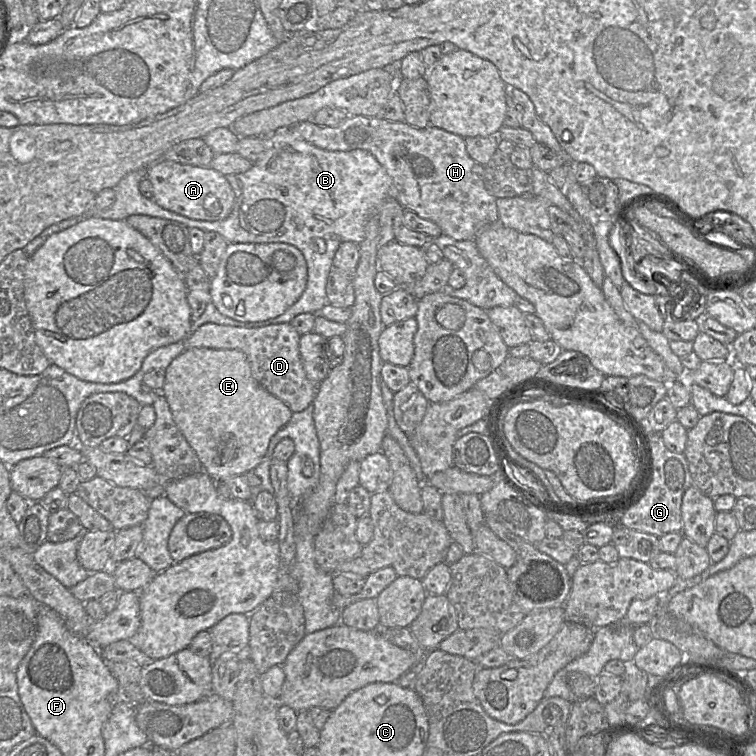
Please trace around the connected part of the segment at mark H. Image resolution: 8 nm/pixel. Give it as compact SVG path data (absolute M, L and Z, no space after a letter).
M361 115L349 116L336 127L320 126L312 121L304 121L288 128L306 142L323 150L362 149L370 152L392 178L397 189L397 200L405 210L411 210L419 217L436 223L442 234L455 240L474 240L482 230L498 223L497 198L492 196L484 186L484 166L469 156L464 138L457 134L431 125L426 128L416 128L405 121L392 122L380 116Z

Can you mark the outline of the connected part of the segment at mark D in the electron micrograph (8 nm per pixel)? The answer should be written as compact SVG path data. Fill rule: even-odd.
M209 322L200 326L196 331L191 332L184 342L186 349L212 348L241 350L247 356L255 380L271 394L286 403L292 412L300 412L313 402L318 387L318 385L314 384L306 376L299 352L300 337L301 335L290 323L278 323L258 328L241 328Z

